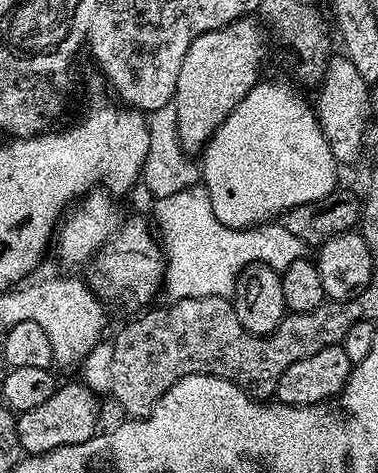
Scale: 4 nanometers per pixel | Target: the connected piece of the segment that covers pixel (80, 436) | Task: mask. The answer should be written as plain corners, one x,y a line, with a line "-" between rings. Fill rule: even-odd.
84,383
76,384
58,384
49,399
31,410
23,410
16,414
18,443
26,454
50,453
59,447
87,443
87,439
97,436
98,394
88,389

